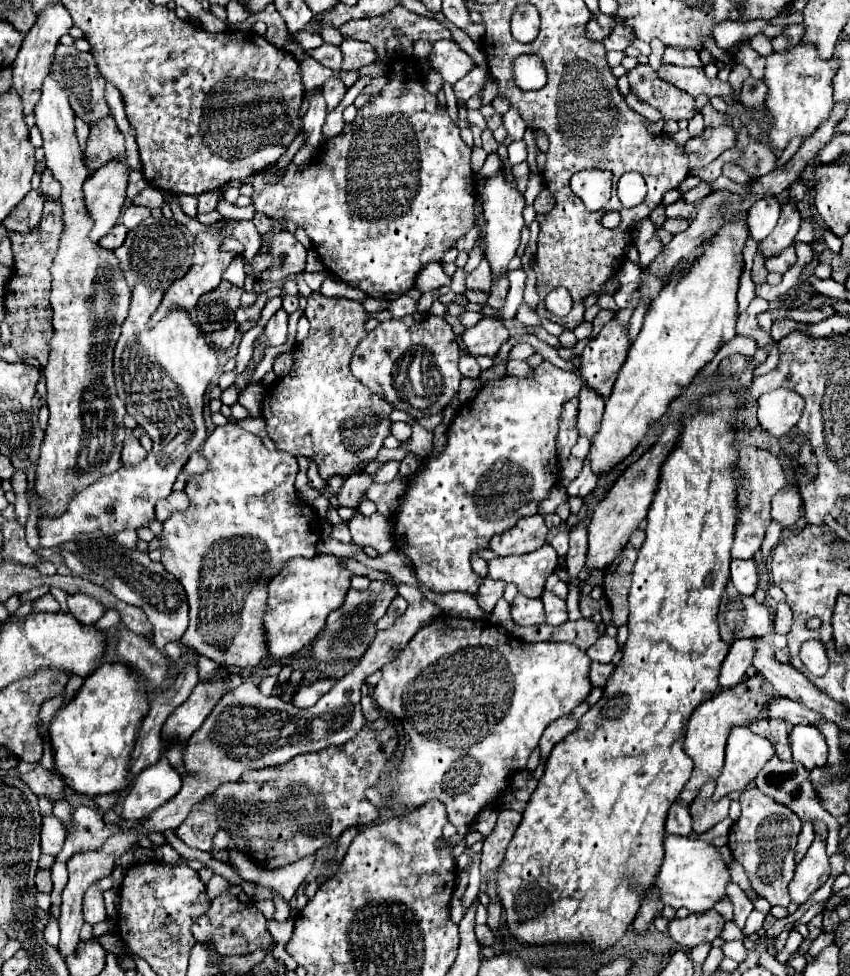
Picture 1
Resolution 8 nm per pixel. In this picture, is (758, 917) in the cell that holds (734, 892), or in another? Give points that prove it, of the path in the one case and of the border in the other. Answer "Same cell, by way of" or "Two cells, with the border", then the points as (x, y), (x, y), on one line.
Two cells, with the border (742, 931), (745, 928), (745, 923), (748, 919), (748, 916), (755, 909)

